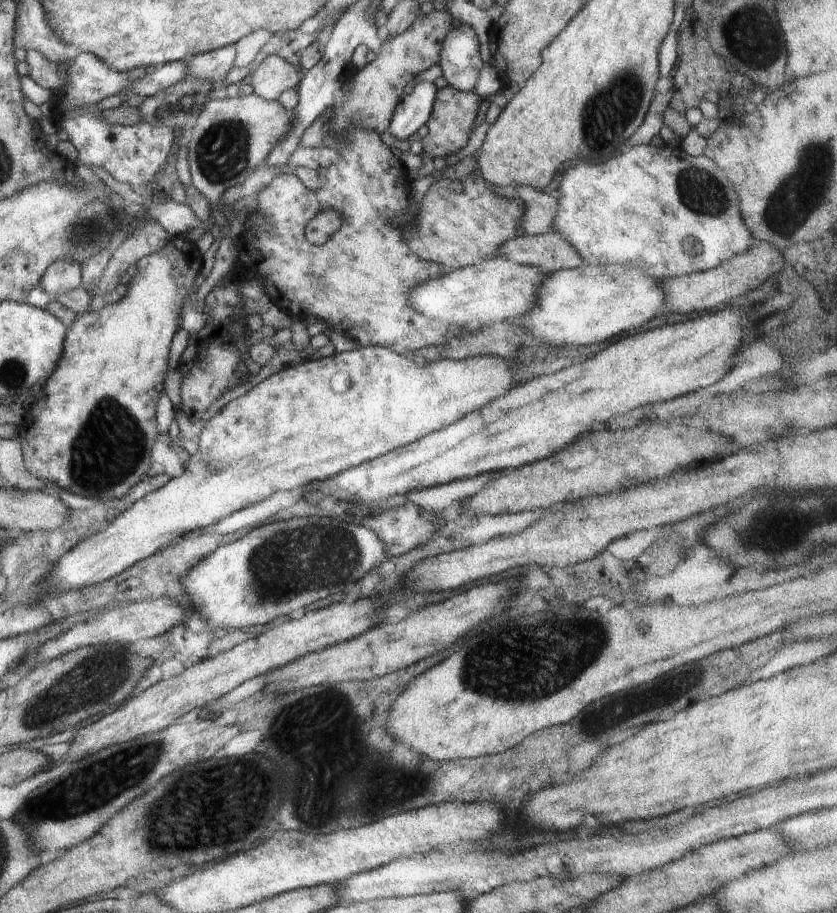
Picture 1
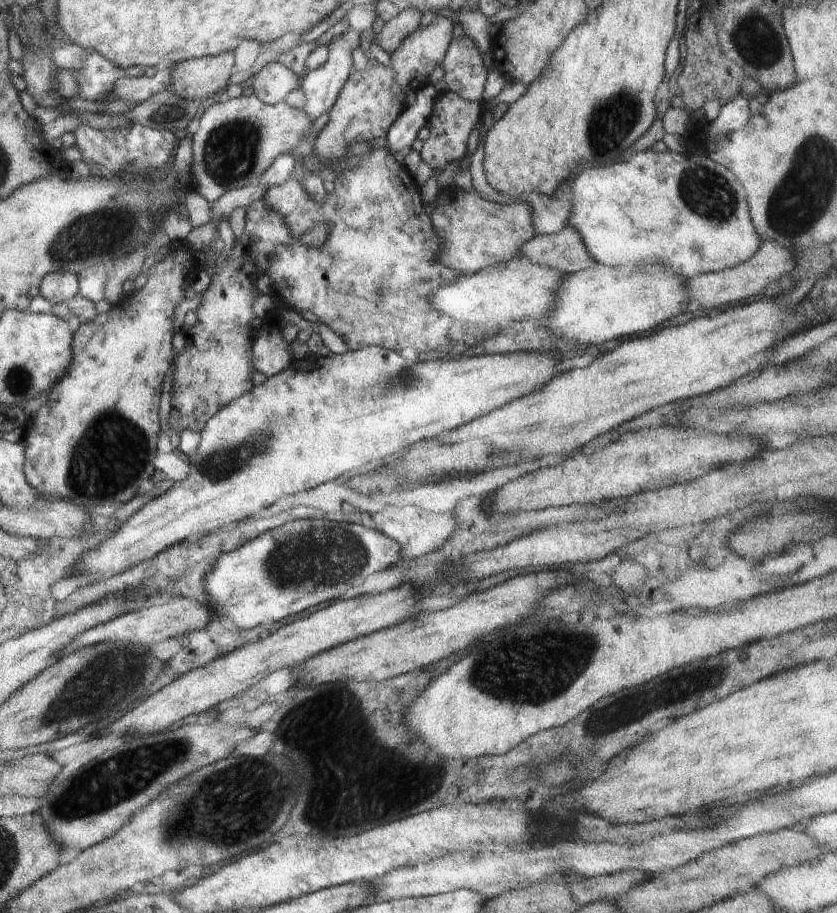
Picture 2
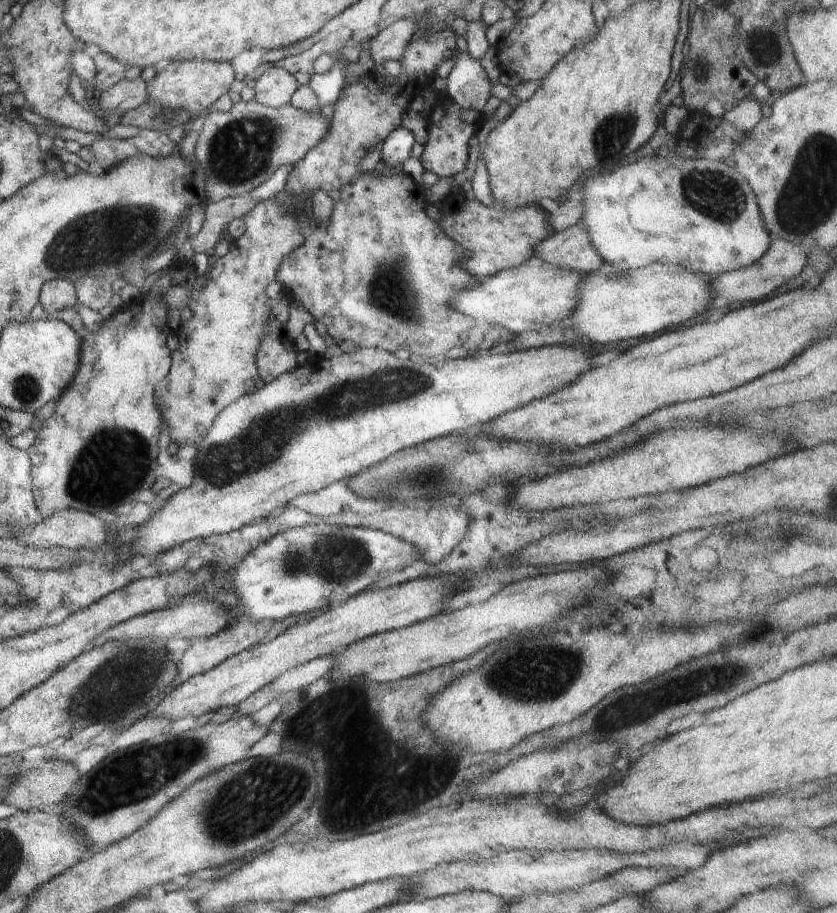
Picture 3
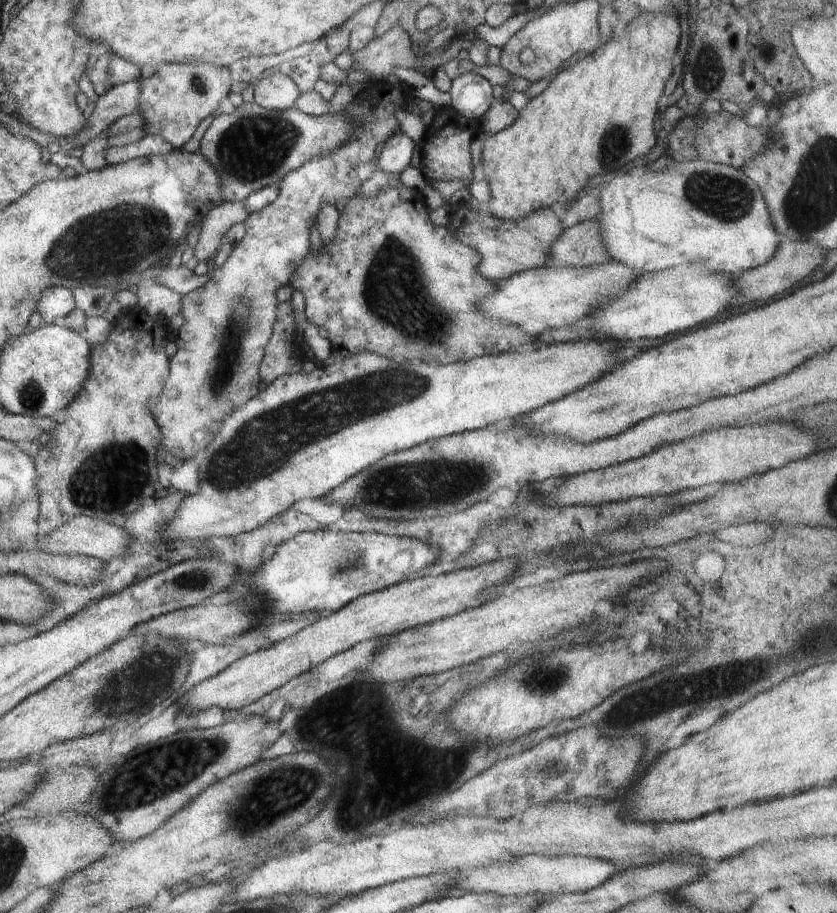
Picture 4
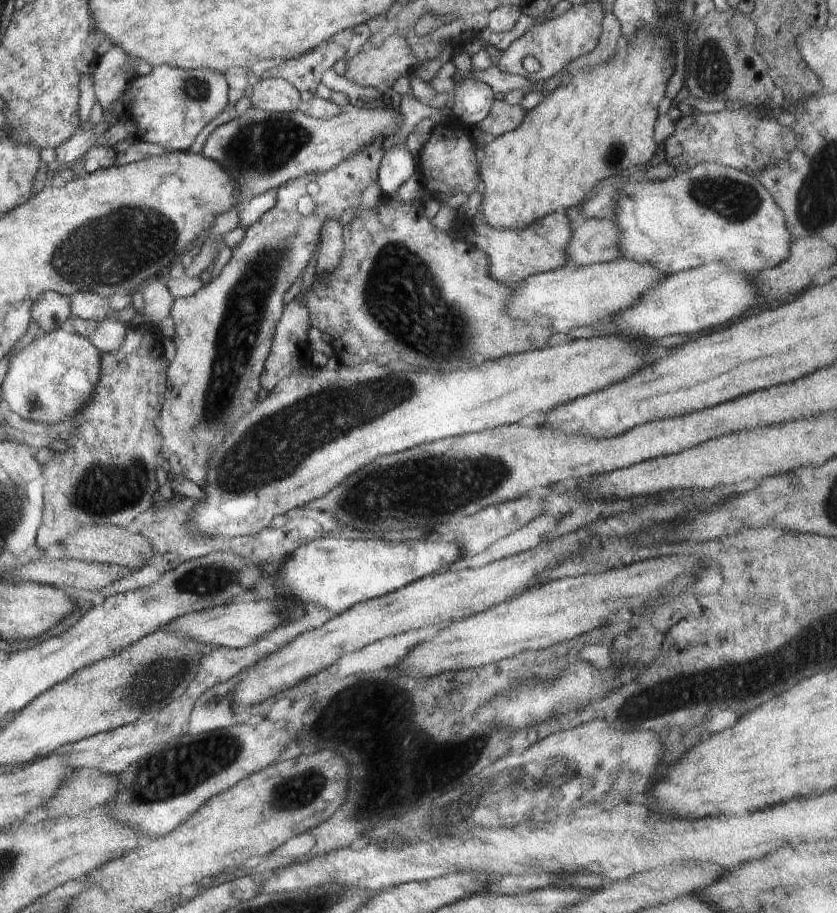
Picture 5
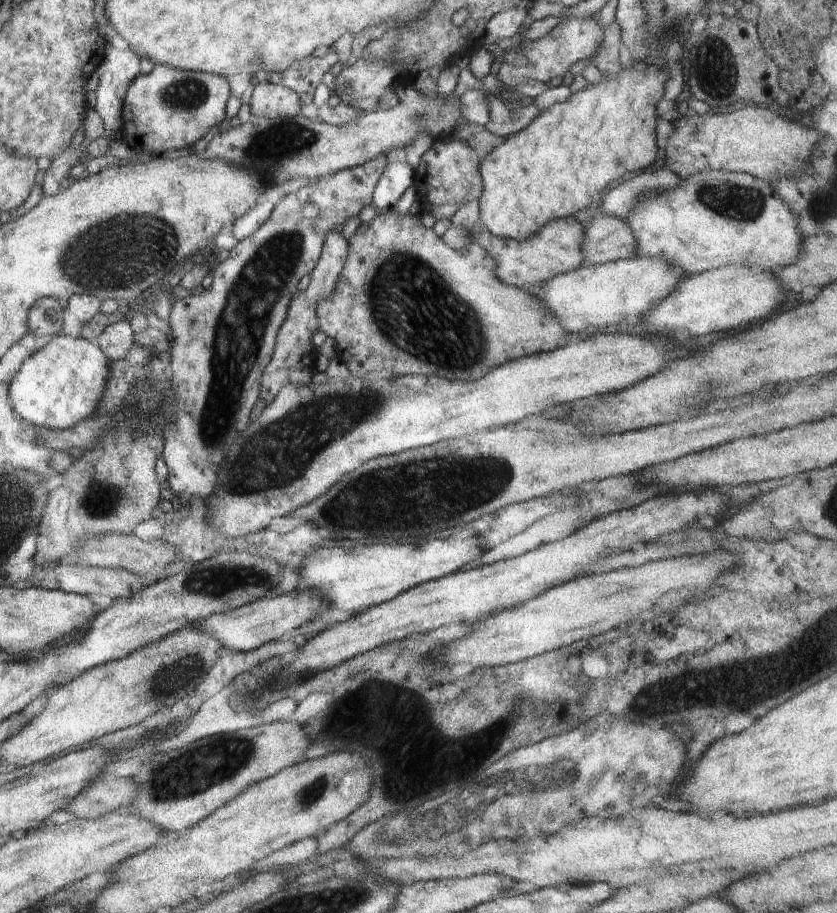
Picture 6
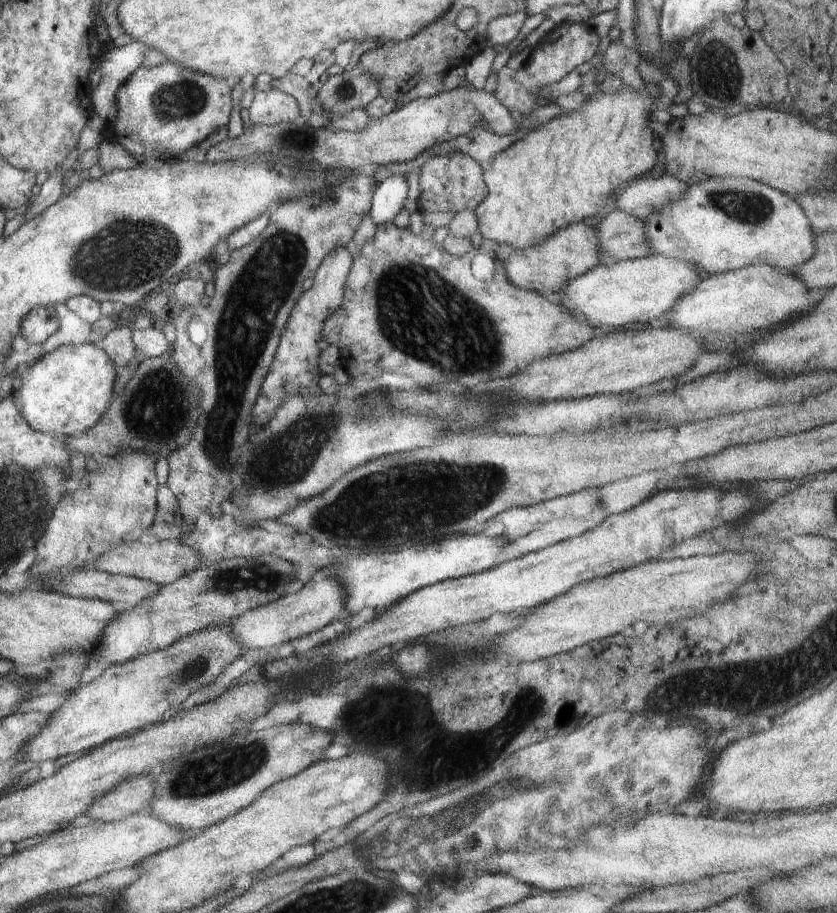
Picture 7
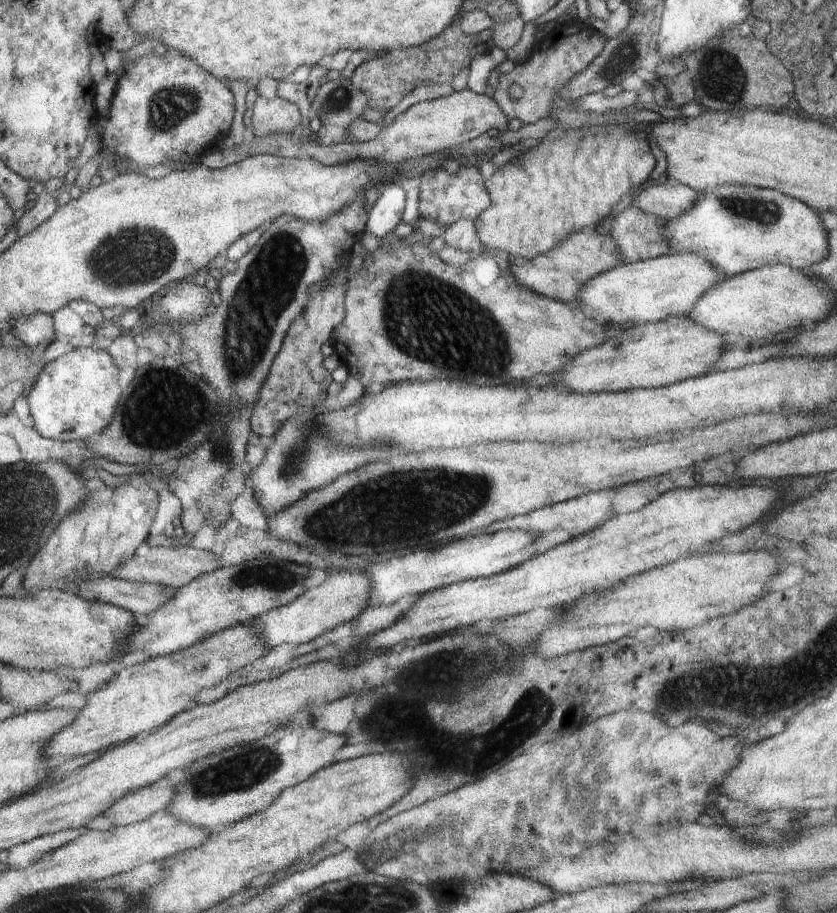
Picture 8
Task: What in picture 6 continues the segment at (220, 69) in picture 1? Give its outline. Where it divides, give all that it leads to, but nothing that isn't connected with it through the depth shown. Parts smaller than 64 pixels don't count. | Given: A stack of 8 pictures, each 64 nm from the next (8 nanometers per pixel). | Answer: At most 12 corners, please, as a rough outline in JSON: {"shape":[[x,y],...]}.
{"shape":[[158,63],[124,95],[121,138],[161,157],[226,119],[227,77]]}

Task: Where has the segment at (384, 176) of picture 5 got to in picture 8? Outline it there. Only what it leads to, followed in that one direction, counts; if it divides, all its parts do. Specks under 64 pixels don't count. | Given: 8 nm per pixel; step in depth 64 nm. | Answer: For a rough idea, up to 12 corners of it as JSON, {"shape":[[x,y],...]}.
{"shape":[[386,184],[364,232],[381,240],[402,221],[405,193]]}

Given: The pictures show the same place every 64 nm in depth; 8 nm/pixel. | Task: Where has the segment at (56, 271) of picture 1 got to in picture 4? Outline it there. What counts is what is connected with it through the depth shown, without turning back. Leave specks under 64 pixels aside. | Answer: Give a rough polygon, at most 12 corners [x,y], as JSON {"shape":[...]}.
{"shape":[[50,287],[37,311],[49,325],[75,309],[73,290]]}

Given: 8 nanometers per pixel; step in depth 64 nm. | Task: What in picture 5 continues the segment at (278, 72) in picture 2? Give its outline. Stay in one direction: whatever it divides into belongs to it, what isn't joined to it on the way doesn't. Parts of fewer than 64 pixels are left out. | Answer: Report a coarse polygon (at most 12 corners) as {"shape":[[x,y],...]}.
{"shape":[[280,76],[253,86],[252,107],[298,111],[298,90]]}

